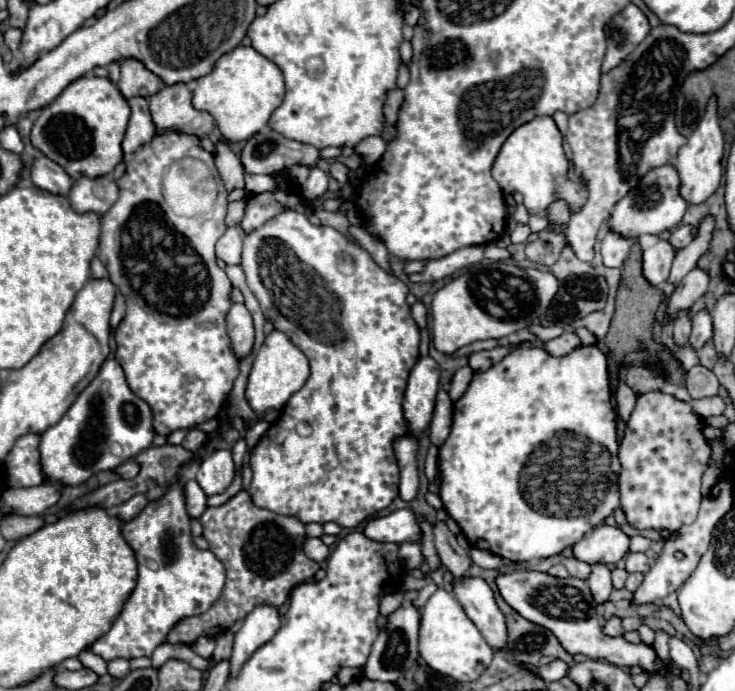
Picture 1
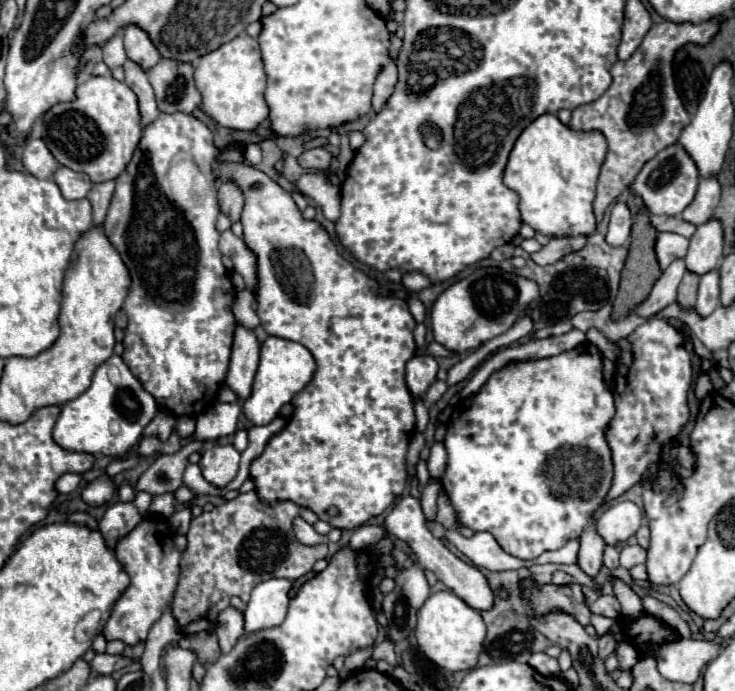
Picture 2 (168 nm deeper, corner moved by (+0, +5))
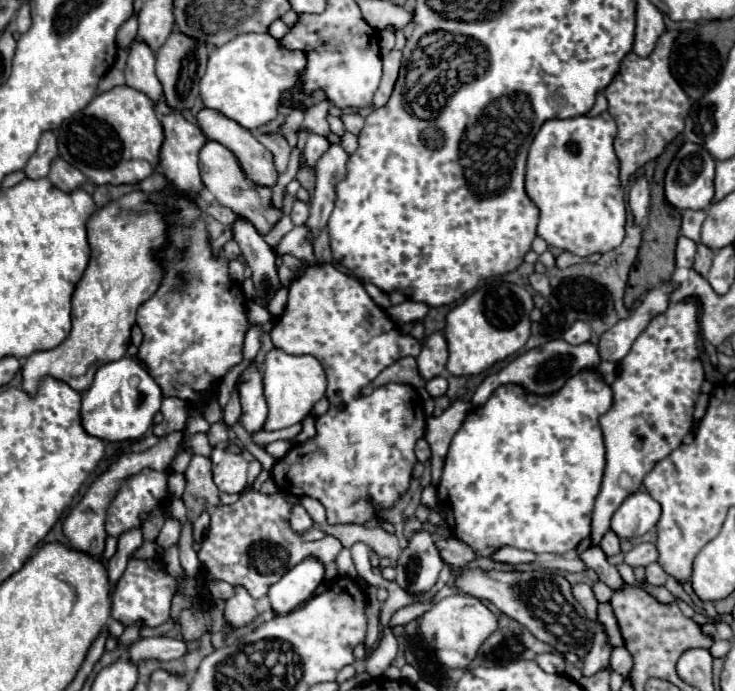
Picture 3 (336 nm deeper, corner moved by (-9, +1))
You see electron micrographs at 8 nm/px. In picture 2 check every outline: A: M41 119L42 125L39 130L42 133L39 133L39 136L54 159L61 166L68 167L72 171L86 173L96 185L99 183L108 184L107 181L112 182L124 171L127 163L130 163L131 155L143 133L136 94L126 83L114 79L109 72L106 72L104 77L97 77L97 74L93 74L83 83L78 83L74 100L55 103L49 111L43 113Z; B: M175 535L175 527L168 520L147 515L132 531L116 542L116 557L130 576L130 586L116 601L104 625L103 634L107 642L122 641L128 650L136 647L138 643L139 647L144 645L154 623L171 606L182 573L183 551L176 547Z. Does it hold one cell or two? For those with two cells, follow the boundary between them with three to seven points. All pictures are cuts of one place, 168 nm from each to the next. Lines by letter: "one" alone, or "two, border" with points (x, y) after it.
A: one
B: one

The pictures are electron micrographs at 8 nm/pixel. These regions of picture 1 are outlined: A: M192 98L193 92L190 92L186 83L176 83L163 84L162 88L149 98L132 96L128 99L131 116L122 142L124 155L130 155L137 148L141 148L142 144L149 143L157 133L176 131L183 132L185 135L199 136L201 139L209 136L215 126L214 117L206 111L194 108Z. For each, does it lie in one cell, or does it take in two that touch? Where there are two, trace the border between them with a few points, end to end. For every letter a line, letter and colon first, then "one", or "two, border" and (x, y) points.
A: two, border (147, 98), (149, 112), (157, 132)

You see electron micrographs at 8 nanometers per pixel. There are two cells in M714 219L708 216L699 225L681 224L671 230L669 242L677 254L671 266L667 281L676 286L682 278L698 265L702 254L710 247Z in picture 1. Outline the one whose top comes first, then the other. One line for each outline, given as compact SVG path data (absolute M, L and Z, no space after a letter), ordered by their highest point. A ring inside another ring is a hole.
M708 216L703 222L697 225L695 231L695 238L690 242L690 245L683 247L677 251L671 266L670 275L667 281L676 286L680 283L682 278L698 265L702 254L706 253L707 248L710 247L710 240L714 228L714 219Z
M681 224L671 230L669 242L674 249L679 251L683 247L690 245L690 242L695 238L695 231L697 231L697 225Z

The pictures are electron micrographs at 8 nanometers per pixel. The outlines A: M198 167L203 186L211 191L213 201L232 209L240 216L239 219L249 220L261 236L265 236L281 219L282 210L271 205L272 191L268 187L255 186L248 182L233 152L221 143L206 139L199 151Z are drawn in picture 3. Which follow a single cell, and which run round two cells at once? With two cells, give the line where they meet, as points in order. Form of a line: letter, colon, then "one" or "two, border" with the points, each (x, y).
A: one

